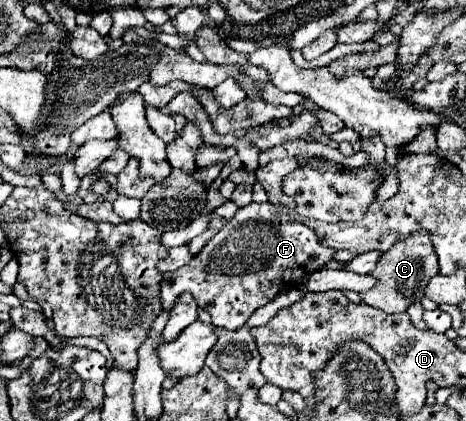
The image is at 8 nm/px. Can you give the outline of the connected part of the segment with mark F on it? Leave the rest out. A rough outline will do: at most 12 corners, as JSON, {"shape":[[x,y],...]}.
{"shape":[[243,206],[183,268],[213,326],[239,330],[335,250],[285,206]]}

